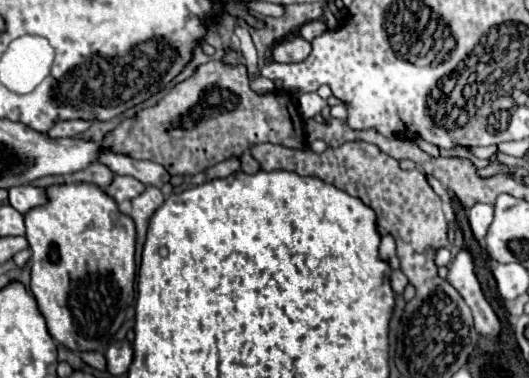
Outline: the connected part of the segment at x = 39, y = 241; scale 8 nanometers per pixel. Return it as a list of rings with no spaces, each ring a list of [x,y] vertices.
[[[94,184],[50,186],[48,200],[48,204],[36,206],[24,216],[26,238],[32,250],[30,290],[38,302],[42,316],[46,318],[50,336],[74,352],[92,352],[104,344],[98,340],[114,338],[126,318],[126,306],[134,298],[134,220],[122,214],[116,202]]]

